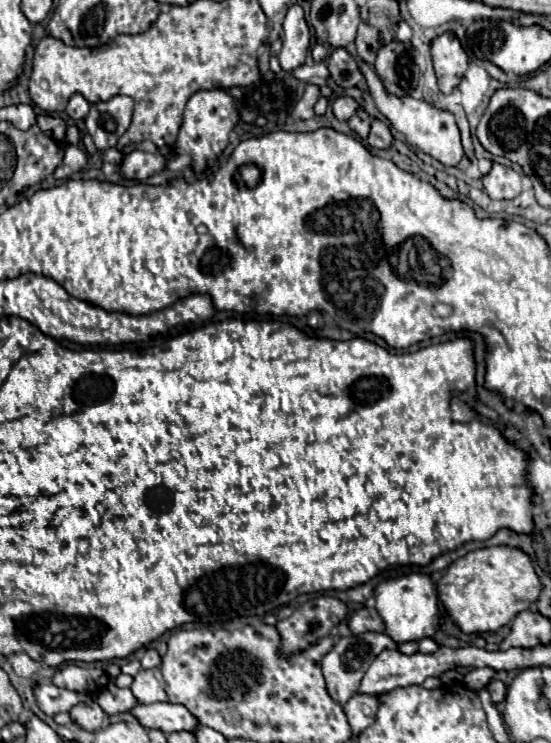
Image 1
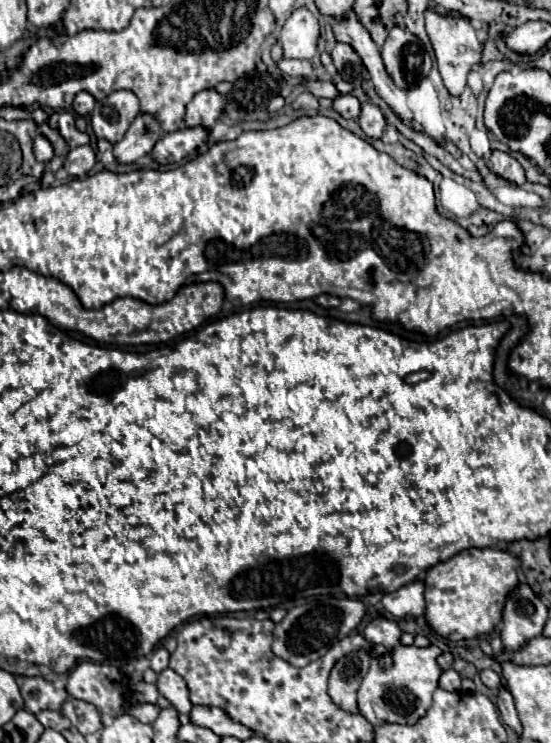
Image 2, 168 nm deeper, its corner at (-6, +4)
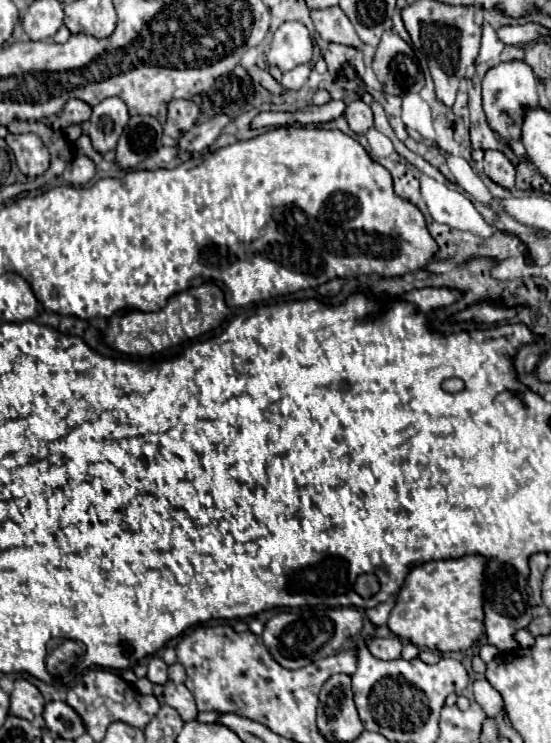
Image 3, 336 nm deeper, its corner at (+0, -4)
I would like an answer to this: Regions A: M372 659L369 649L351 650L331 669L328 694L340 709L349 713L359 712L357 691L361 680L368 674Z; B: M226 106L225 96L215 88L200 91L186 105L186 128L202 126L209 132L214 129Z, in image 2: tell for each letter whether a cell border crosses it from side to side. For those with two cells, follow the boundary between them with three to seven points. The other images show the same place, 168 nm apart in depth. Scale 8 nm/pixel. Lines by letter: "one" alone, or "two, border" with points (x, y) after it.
A: one
B: one

